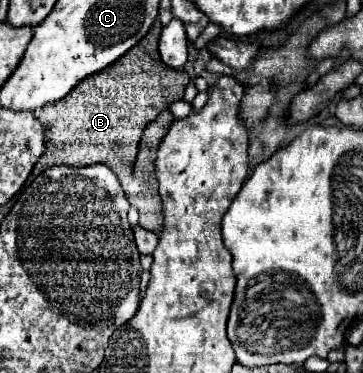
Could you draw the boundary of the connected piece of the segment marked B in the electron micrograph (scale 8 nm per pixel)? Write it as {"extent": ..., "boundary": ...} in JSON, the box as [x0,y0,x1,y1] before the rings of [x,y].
{"extent":[33,21,191,175],"boundary":[[[155,21],[151,31],[129,53],[125,53],[121,61],[115,61],[113,65],[109,65],[109,69],[103,69],[101,73],[97,73],[97,77],[79,81],[77,89],[73,89],[69,97],[63,97],[61,101],[45,105],[45,109],[41,109],[39,121],[45,127],[45,153],[41,155],[41,161],[35,165],[33,173],[41,173],[53,165],[77,167],[105,163],[119,175],[119,165],[135,163],[137,145],[143,155],[139,161],[147,163],[147,167],[141,171],[153,173],[153,167],[149,163],[155,161],[157,145],[173,123],[173,115],[169,111],[161,111],[167,109],[173,101],[179,101],[191,81],[185,71],[177,71],[161,63],[161,57],[157,53],[159,35],[161,23]]]}

